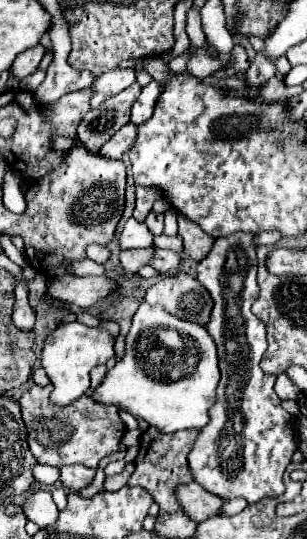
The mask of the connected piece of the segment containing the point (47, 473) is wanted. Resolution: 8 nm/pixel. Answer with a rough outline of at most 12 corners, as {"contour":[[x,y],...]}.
{"contour":[[35,464],[33,478],[43,486],[59,484],[59,470]]}

